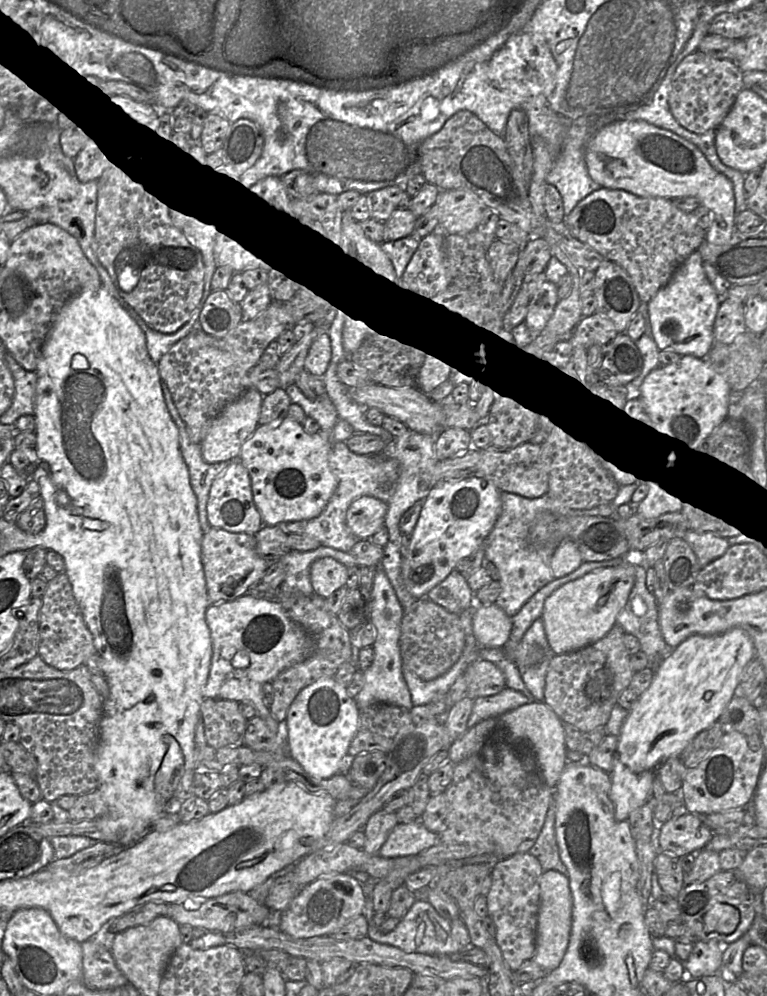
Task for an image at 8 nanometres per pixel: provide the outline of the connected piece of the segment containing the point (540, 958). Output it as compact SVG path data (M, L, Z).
M554 870L543 872L540 877L540 905L535 952L532 959L547 973L560 965L566 953L571 931L572 905L568 876Z

